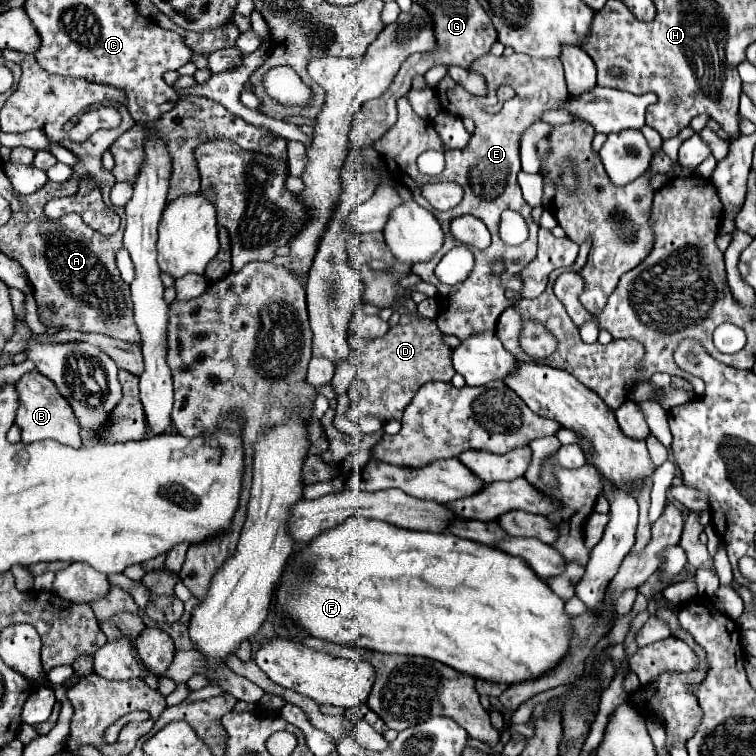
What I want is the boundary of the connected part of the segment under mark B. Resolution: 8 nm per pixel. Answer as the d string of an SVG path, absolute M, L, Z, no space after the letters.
M32 371L32 373L26 373L20 377L16 389L20 393L20 407L18 407L14 423L22 431L22 443L54 439L64 445L72 445L74 449L82 447L78 419L72 411L72 407L66 403L66 399L62 399L62 395L58 395L58 389L54 387L54 383L50 383L50 379L46 379L38 371Z

